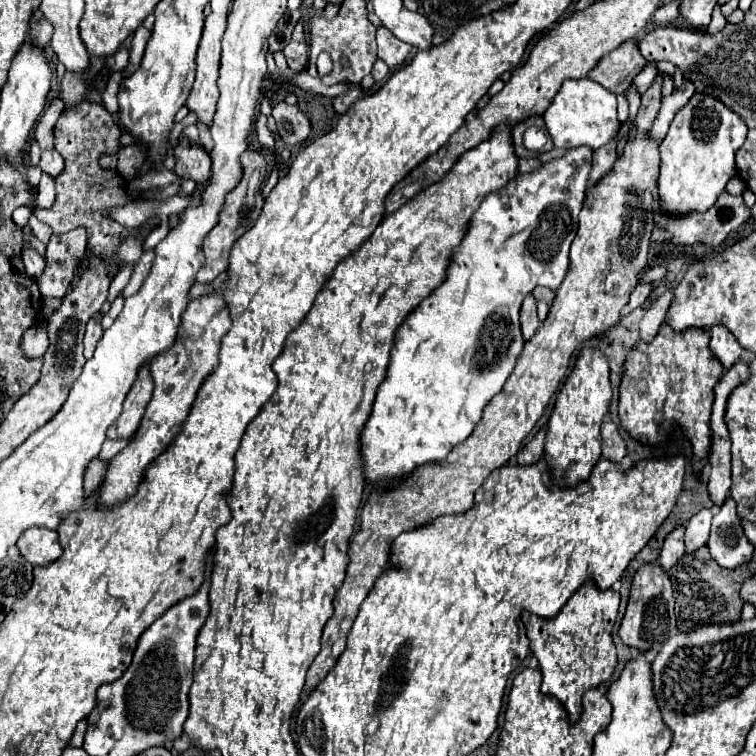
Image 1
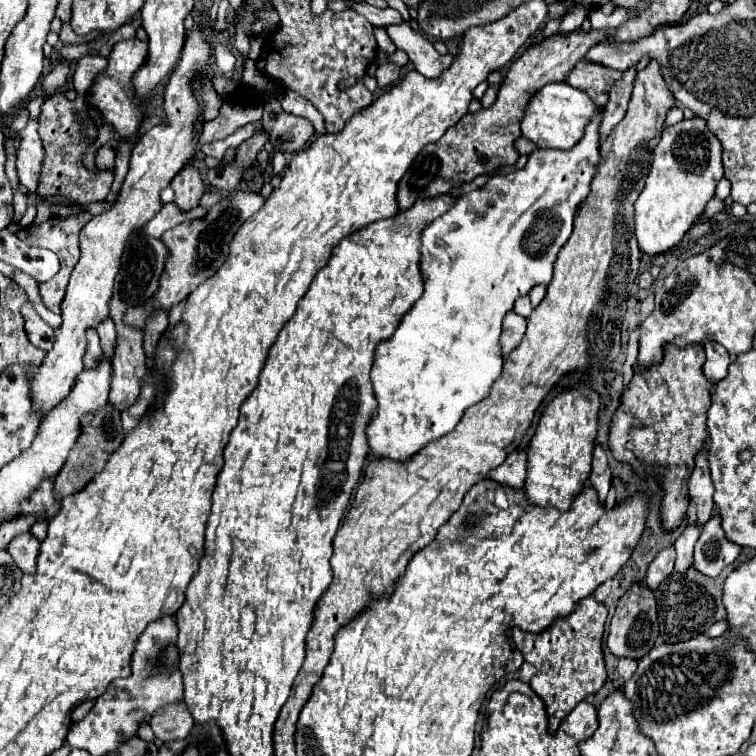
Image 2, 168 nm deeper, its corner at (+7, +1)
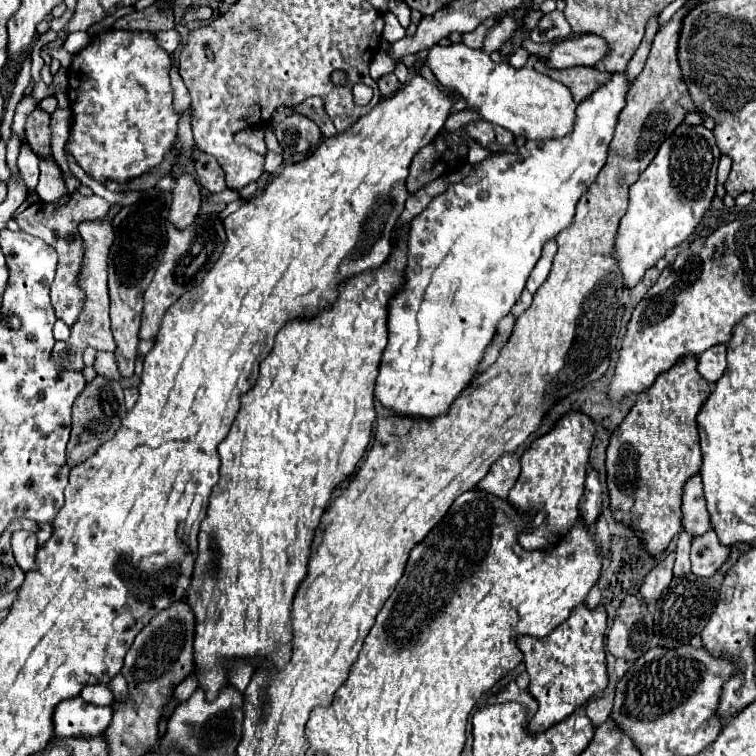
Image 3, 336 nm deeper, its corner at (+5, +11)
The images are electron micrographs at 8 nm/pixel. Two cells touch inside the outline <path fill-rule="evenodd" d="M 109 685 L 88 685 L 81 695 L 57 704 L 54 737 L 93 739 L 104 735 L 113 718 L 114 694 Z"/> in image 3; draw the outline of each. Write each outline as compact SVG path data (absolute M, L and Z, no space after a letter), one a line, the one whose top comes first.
M88 685L81 692L81 699L85 702L97 704L100 706L114 705L114 694L109 685Z
M80 696L57 704L53 714L54 737L93 739L104 735L113 718L112 705L100 706L83 701Z

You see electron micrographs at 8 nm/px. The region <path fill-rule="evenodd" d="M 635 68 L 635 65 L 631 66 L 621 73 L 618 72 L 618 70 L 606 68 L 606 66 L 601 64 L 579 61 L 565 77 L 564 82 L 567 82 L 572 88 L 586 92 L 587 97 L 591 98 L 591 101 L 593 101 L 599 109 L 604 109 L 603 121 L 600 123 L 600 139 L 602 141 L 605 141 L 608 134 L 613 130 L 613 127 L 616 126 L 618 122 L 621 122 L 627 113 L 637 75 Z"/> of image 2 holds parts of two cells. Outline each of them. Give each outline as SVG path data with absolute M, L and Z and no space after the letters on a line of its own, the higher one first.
M579 61L571 72L567 73L564 82L572 88L586 92L587 97L591 98L599 109L604 109L611 87L622 77L623 74L618 70L593 62Z
M634 65L623 71L623 77L611 87L608 102L604 107L603 121L600 123L600 139L602 141L605 141L613 127L621 122L627 113L637 75L635 68Z

